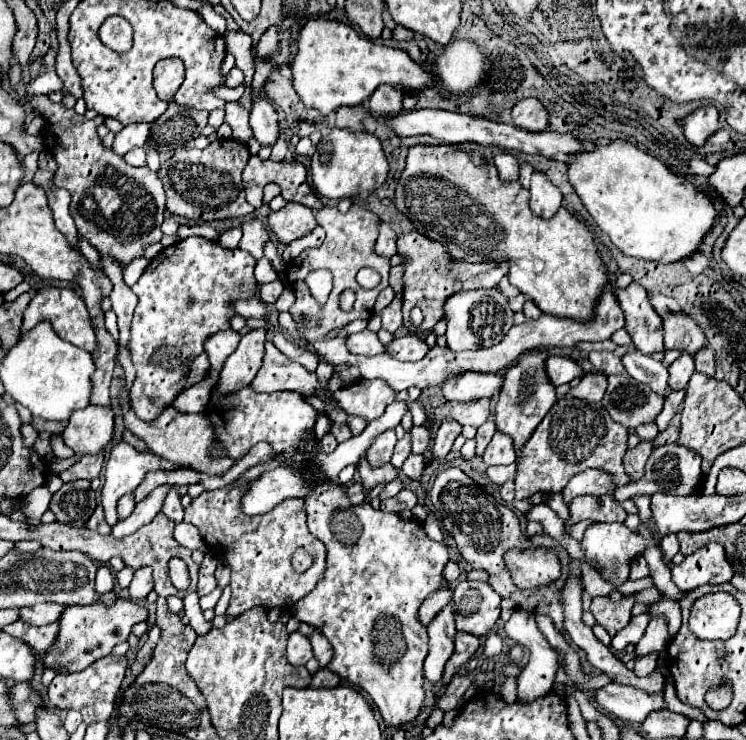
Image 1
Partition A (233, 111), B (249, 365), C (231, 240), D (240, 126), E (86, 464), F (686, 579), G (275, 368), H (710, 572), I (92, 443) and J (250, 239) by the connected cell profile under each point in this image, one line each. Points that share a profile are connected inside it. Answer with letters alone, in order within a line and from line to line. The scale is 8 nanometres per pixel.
A D
B
C
E
F H
G
I
J

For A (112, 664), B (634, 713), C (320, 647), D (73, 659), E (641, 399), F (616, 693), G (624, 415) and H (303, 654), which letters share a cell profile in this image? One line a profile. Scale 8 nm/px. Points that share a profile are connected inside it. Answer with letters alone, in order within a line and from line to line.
A
B F
C
D
E G
H

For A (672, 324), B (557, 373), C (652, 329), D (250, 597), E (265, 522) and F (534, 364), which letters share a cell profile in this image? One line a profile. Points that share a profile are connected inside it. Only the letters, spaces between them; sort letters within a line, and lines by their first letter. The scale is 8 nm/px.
A
B
C
D E
F

